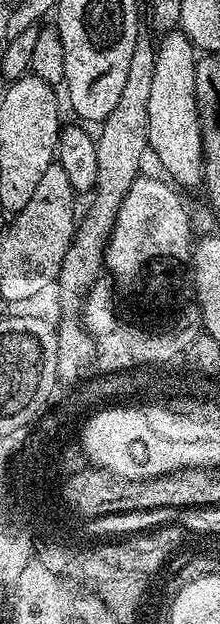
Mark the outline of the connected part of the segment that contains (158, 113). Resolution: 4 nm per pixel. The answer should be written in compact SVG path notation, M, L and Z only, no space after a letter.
M167 32L162 38L163 43L161 40L155 51L153 85L149 91L147 145L153 158L155 154L156 160L163 165L162 173L176 187L199 188L203 186L203 145L195 95L197 51L182 32Z

